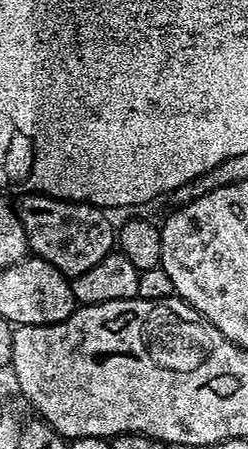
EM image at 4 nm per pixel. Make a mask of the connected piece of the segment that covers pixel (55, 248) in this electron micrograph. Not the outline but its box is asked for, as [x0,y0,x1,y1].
[17,192,117,276]

